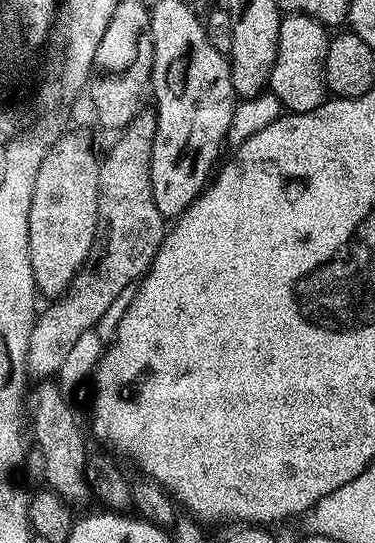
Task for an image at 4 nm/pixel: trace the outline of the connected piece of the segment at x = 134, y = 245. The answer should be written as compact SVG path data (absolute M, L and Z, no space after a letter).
M138 110L137 116L121 128L113 148L101 159L101 176L99 177L99 193L97 194L97 236L93 238L93 248L85 259L85 264L71 281L65 294L54 298L53 303L40 316L36 316L33 328L29 334L27 345L26 368L30 376L45 381L56 376L60 365L66 360L75 341L81 333L94 330L97 322L103 317L103 313L110 307L111 301L119 296L123 289L130 289L144 276L153 263L155 253L159 245L165 240L167 220L165 216L155 209L155 197L151 193L151 157L153 156L153 142L155 141L155 129L157 128L156 110Z

